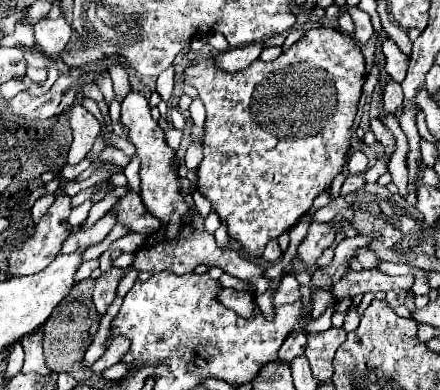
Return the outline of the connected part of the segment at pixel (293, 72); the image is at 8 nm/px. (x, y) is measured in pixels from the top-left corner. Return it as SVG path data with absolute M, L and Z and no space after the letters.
M317 27L317 29L309 29L295 45L291 45L287 49L287 53L281 53L275 61L253 61L249 67L245 67L239 73L225 73L221 69L215 69L211 59L203 59L197 65L191 65L185 69L185 83L193 85L199 91L199 97L207 109L207 119L205 119L205 137L203 137L203 161L199 165L199 193L203 193L211 203L213 209L219 213L221 219L227 221L227 229L229 229L229 237L235 239L239 243L239 247L253 257L261 257L265 245L269 239L279 237L283 231L291 229L311 207L313 199L333 181L333 177L337 173L343 171L343 165L347 161L347 151L349 151L349 139L351 139L351 127L355 121L355 113L357 113L357 103L359 103L359 95L361 95L361 87L365 83L365 59L361 49L357 47L357 43L337 31L337 29L329 29L329 27Z

